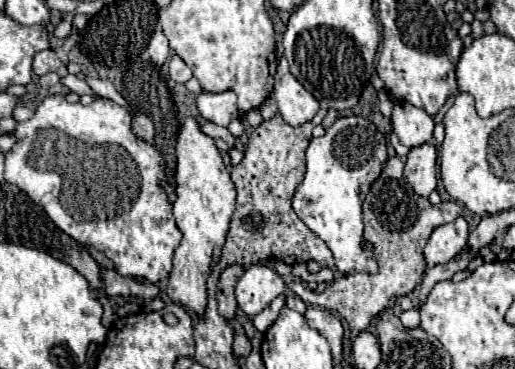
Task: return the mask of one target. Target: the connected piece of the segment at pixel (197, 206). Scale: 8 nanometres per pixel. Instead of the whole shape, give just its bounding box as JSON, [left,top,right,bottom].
[166,118,236,316]

